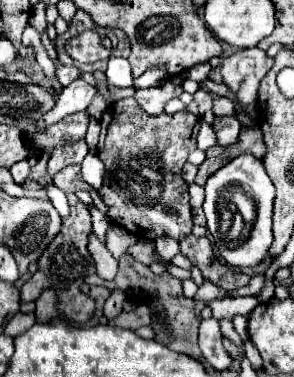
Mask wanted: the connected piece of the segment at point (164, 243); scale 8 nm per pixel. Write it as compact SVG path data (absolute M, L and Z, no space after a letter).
M160 237L160 239L156 239L156 249L158 249L158 253L160 253L164 259L168 259L168 261L180 251L178 241L176 241L176 239L170 239L170 237Z

